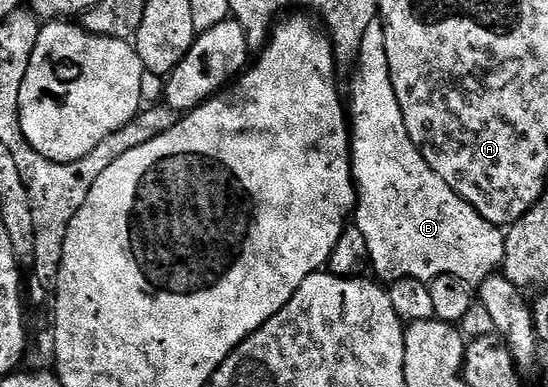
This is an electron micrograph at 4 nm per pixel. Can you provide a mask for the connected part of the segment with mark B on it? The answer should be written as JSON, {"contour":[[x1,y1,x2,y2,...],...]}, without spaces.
{"contour":[[377,18,370,22,352,74,352,89,346,92,346,111,350,117,352,138,352,179,356,182,354,227,362,230,362,238,366,238,370,268,384,282,402,278,427,282,442,274,454,274,466,283,478,286,503,265,505,233,497,225,486,222,474,206,467,204,446,181,438,178,414,146,402,118,402,106,398,106,398,94,394,94,390,62,386,62,383,20]]}

